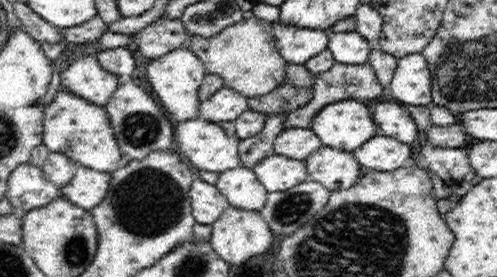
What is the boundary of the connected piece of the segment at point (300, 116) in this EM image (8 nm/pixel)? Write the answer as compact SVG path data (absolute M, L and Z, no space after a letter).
M367 61L365 64L352 65L335 62L327 72L321 72L321 74L316 76L313 89L313 98L311 98L307 104L297 108L297 110L291 111L285 117L284 126L286 126L286 128L291 128L293 126L297 128L310 128L313 117L324 106L345 99L371 100L373 98L379 98L379 96L383 94L384 88L383 85L379 83L379 79L371 63Z

